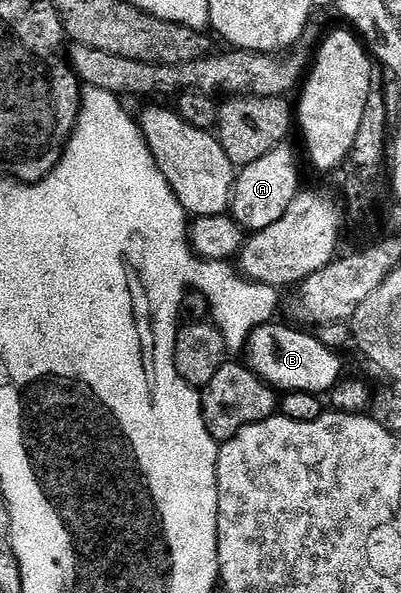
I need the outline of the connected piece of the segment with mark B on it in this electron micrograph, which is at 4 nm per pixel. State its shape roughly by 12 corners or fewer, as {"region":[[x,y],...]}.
{"region":[[254,328],[246,365],[280,392],[321,396],[341,355],[315,333]]}

